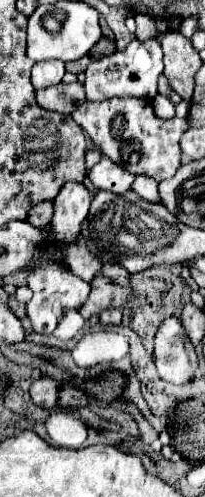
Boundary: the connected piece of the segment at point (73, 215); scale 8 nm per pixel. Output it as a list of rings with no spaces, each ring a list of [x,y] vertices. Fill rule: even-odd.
[[[66,182],[64,188],[60,188],[60,194],[54,198],[54,216],[52,216],[52,232],[50,238],[54,238],[60,246],[74,244],[82,234],[82,224],[88,218],[92,194],[86,190],[84,184],[78,182]]]

